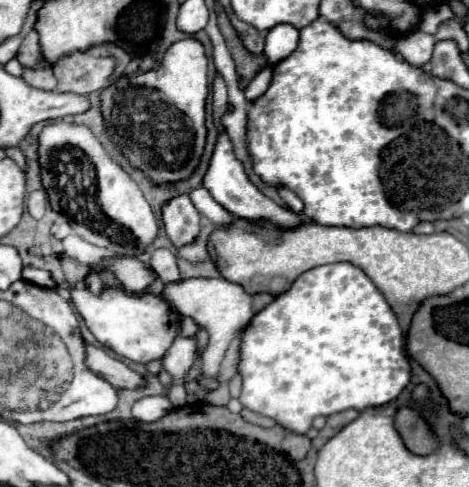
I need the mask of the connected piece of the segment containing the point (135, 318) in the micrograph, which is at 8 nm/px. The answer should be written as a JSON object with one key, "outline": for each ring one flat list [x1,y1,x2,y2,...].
{"outline":[[83,286,73,288,71,292,73,304,83,316,87,328,93,332,93,336,119,356,147,364,151,360,163,358,169,346,173,344,177,336,177,328,181,322,181,314,175,312,163,298,157,298,153,294,127,294,123,290,107,288,101,296,93,296]]}

